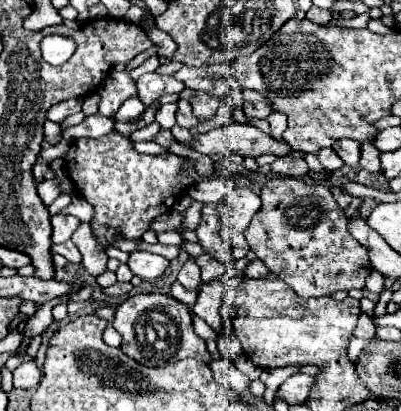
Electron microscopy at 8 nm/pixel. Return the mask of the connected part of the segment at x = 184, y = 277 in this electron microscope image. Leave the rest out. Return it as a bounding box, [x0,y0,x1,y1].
[178,258,200,290]

